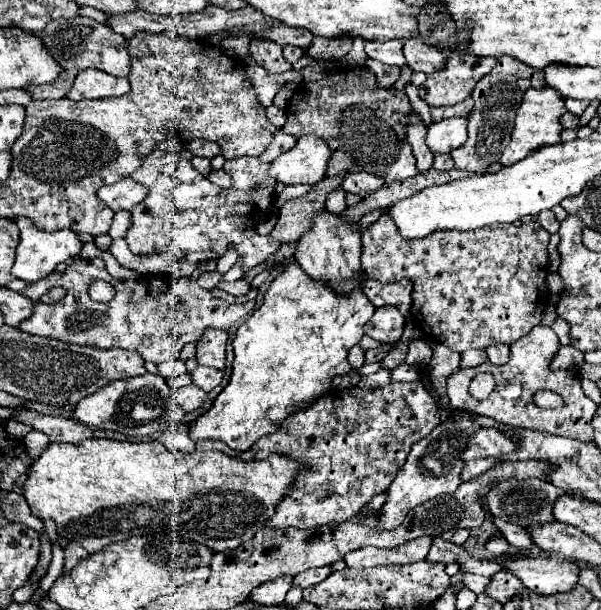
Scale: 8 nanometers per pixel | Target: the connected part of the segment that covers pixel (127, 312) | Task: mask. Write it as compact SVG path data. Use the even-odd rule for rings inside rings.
M75 259L63 273L55 271L49 277L29 283L21 295L33 299L33 315L25 319L25 323L17 325L21 331L37 337L61 339L67 343L89 345L97 349L121 347L129 351L137 351L145 361L159 365L169 357L177 357L185 343L201 339L203 331L213 329L231 329L237 321L245 319L255 303L235 303L229 307L217 307L221 301L215 299L209 291L195 287L195 281L185 279L169 279L169 283L151 285L151 277L139 277L135 281L115 281L105 269L97 269L91 261ZM93 281L107 281L115 289L115 297L109 303L93 301L87 293ZM51 287L65 287L67 295L55 303L45 305L39 301Z

